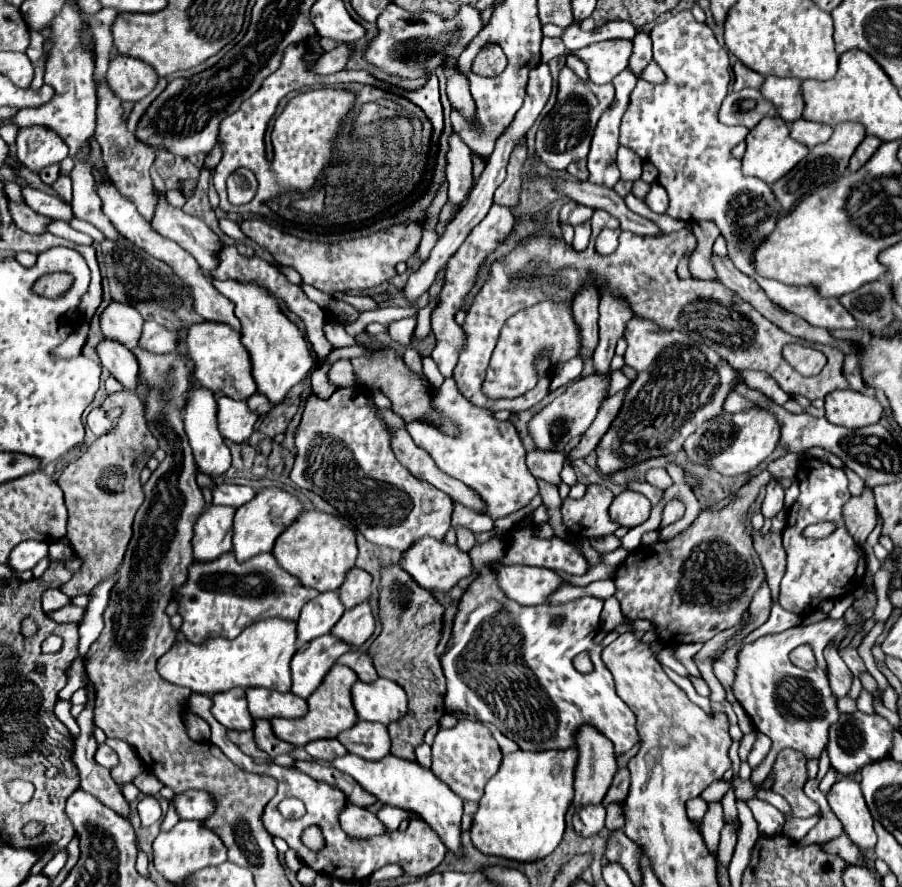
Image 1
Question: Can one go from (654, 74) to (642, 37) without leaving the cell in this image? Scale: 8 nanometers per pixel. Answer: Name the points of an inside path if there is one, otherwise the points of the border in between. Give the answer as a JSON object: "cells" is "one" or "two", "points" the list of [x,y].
{"cells":"two","points":[[641,79],[641,74],[643,73],[643,70],[646,68],[646,65],[649,65],[649,62],[652,59]]}

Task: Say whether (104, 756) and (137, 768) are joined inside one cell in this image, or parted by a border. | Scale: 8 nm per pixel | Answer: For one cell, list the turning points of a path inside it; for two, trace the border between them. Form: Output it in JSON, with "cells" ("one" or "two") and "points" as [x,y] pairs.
{"cells":"two","points":[[106,743],[107,746],[110,746],[117,753],[119,759],[119,763],[117,764],[117,766],[115,766],[115,768],[113,768],[110,771]]}

